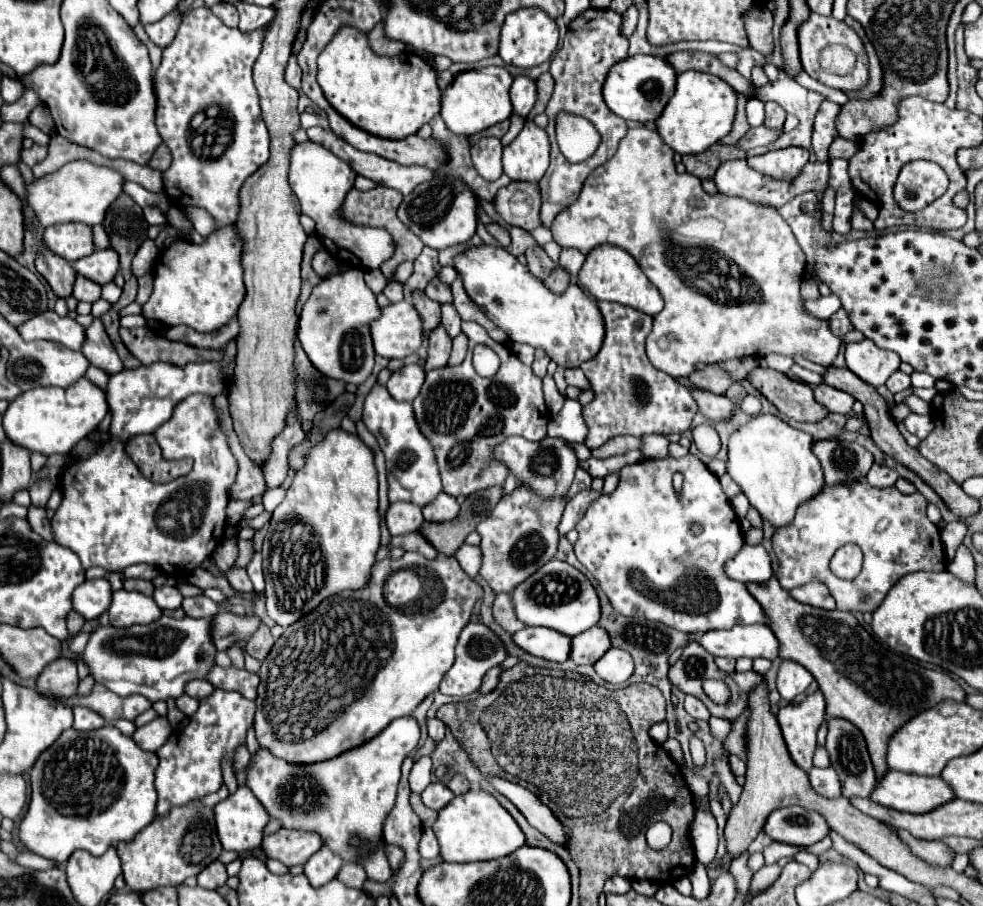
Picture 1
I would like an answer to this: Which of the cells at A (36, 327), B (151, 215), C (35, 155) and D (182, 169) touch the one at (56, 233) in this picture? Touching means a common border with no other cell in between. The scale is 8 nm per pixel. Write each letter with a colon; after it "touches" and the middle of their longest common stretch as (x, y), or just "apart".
A: apart
B: apart
C: apart
D: apart

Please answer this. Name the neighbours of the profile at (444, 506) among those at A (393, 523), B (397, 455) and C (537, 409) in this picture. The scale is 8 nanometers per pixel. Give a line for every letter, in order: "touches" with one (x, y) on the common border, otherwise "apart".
A: touches (422, 514)
B: touches (431, 501)
C: touches (448, 494)

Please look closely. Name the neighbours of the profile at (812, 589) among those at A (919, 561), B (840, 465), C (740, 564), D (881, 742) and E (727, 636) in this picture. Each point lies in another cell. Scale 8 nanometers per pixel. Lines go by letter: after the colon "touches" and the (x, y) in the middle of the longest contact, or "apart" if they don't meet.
A: touches (823, 584)
B: apart
C: apart
D: touches (810, 604)
E: apart

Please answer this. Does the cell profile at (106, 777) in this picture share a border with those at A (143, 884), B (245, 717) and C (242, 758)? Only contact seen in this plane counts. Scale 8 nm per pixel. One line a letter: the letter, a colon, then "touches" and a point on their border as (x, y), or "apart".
A: touches (136, 834)
B: touches (154, 783)
C: apart

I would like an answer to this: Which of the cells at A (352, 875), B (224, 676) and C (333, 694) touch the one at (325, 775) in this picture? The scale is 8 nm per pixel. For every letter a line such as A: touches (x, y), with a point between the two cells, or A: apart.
A: touches (351, 862)
B: apart
C: touches (332, 756)

